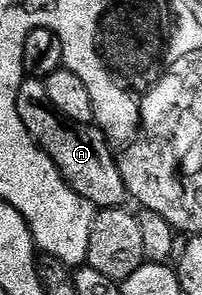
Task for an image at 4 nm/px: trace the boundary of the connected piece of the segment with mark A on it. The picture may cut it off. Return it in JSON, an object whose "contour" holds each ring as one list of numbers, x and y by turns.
{"contour":[[25,76,18,87,16,115,19,124,35,141,36,148,56,164,60,177,84,201,96,205,97,210,119,209,129,200,126,183,122,183,122,171,117,154,104,132,95,124,83,125,66,119,58,107,54,107,43,80]]}

